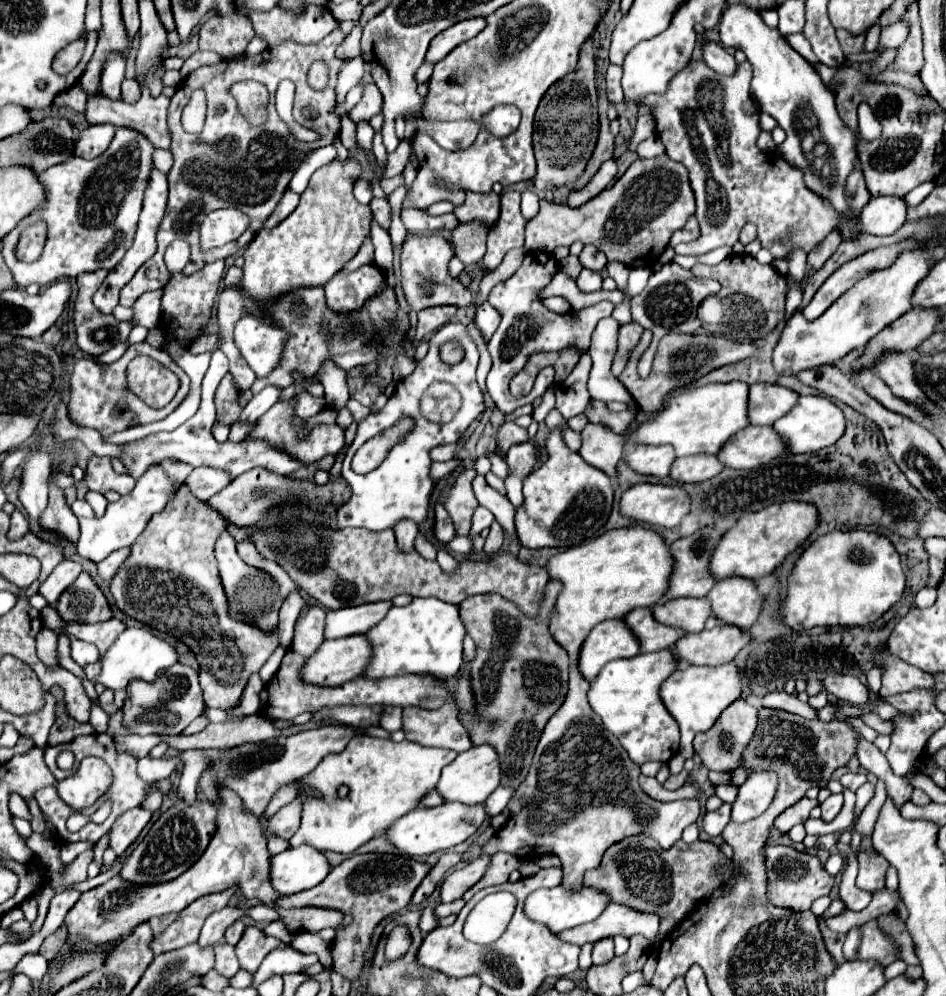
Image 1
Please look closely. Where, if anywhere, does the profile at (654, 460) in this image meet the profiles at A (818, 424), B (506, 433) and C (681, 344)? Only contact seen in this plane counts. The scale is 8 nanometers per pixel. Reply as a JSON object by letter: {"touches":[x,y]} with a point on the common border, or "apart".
{"A":"apart","B":"apart","C":"apart"}

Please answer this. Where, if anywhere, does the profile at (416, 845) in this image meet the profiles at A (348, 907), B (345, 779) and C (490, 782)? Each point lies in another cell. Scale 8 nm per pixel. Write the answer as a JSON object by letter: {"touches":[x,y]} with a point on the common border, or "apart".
{"A":{"touches":[405,855]},"B":{"touches":[398,818]},"C":{"touches":[463,803]}}

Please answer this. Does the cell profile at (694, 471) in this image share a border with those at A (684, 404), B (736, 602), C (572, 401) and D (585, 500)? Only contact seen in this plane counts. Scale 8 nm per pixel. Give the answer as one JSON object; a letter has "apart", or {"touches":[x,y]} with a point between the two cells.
{"A":{"touches":[696,455]},"B":"apart","C":"apart","D":"apart"}

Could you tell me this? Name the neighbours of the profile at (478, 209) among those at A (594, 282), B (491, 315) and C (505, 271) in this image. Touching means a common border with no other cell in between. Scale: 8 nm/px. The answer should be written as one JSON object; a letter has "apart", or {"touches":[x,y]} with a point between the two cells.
{"A":"apart","B":"apart","C":"apart"}

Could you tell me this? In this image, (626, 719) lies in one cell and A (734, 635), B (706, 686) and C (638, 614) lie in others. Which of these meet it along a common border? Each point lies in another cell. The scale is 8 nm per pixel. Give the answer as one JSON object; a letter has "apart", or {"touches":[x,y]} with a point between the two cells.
{"A":{"touches":[674,657]},"B":{"touches":[668,710]},"C":{"touches":[655,651]}}

